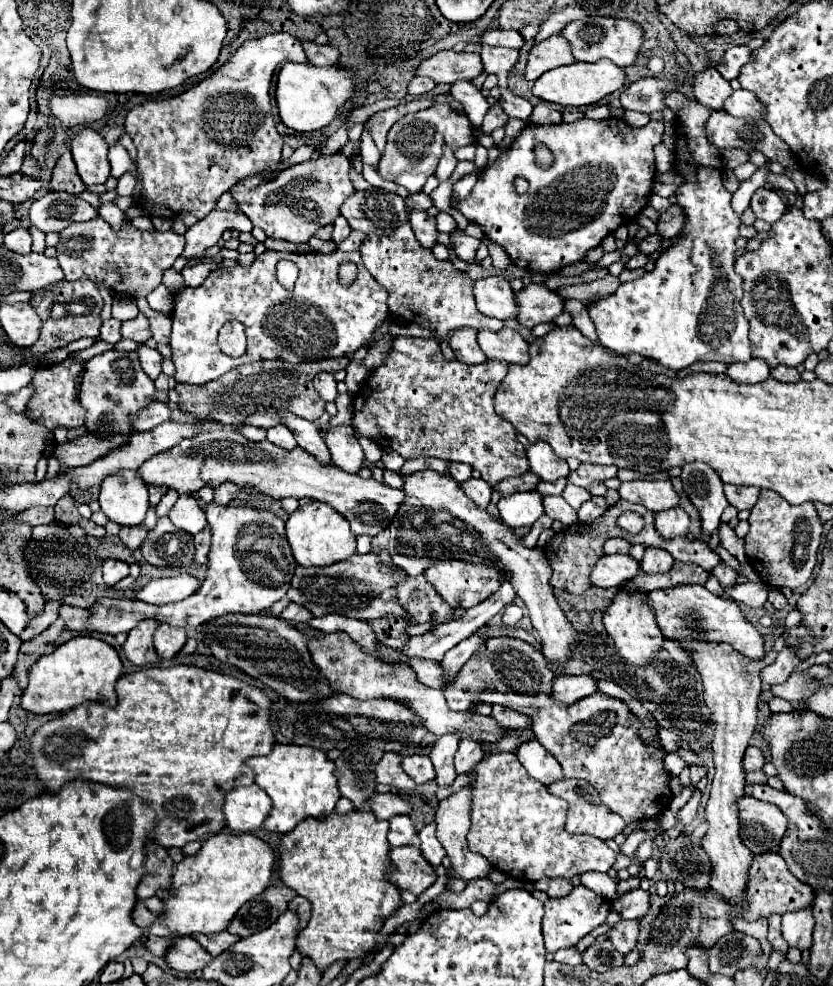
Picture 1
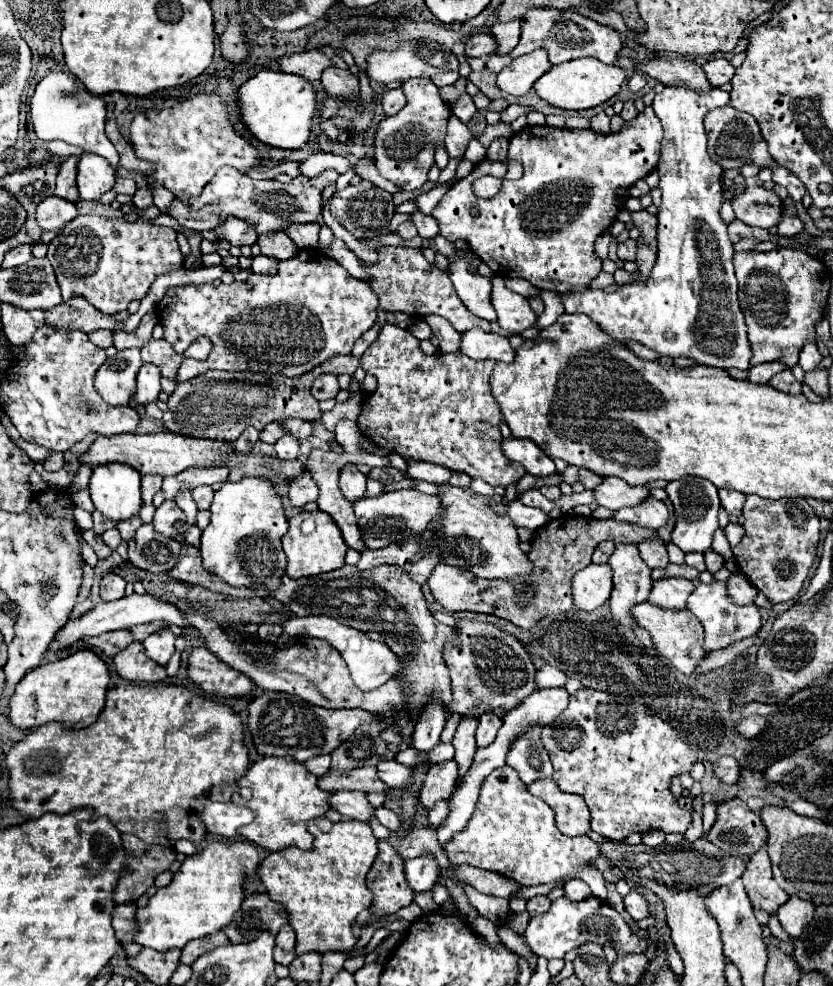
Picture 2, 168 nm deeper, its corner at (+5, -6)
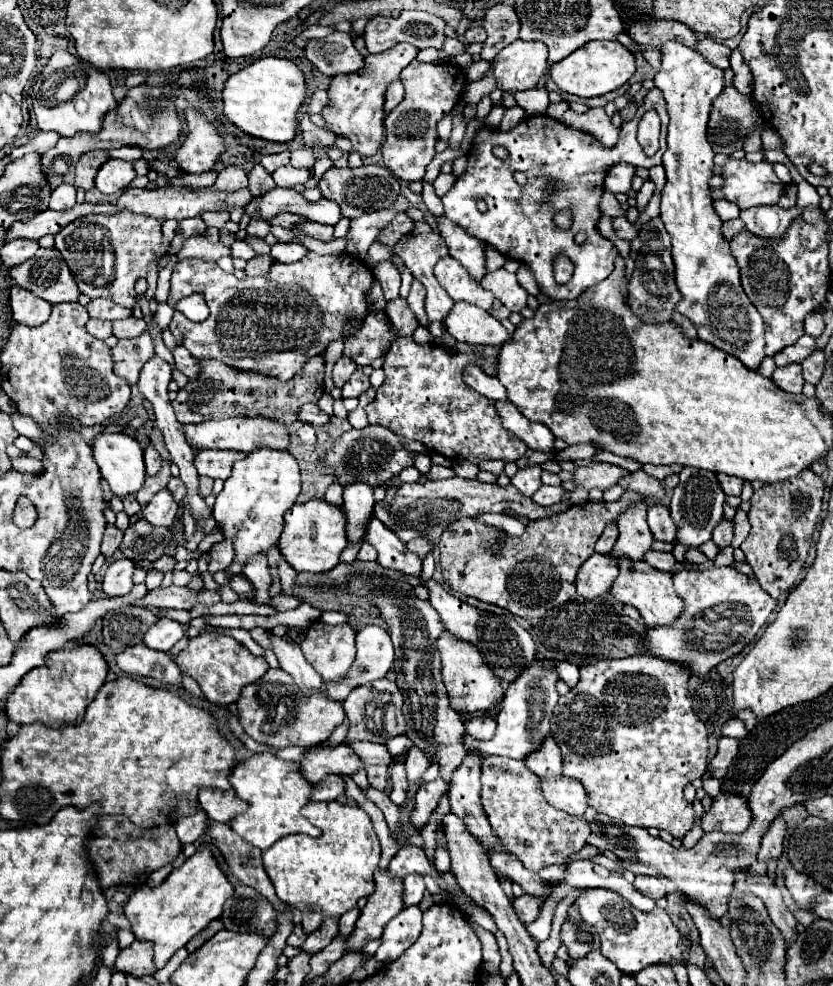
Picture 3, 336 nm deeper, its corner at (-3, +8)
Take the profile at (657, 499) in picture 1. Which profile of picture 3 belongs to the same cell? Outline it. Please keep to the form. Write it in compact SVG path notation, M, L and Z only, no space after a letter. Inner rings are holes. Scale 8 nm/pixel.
M592 462L586 466L578 466L572 470L572 482L576 484L576 488L570 492L570 502L572 504L584 504L584 490L592 490L592 488L600 488L600 490L608 490L610 486L614 486L622 476L626 476L628 472L612 466L612 464L602 464L602 462Z

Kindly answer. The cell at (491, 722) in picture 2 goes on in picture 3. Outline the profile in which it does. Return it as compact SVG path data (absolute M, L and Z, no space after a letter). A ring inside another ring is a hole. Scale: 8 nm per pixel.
M476 716L476 718L464 720L464 728L466 728L466 734L472 736L474 740L490 740L494 736L496 722L490 716Z

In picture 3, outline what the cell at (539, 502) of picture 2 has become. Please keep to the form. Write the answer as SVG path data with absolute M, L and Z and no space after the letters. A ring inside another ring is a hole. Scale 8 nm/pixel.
M526 466L522 470L518 470L514 474L514 478L510 478L510 482L526 496L532 496L540 486L540 474L542 474L542 468L540 466Z

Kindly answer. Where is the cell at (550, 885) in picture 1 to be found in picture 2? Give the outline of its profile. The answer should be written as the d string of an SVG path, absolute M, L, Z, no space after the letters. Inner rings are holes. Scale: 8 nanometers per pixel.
M536 896L528 900L528 914L536 916L540 912L546 912L550 908L550 898L548 896Z

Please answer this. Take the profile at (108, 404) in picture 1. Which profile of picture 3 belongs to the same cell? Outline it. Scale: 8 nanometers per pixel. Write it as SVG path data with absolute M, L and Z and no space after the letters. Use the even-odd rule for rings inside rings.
M142 299L141 310L143 318L147 322L148 329L136 338L126 338L118 340L118 344L112 348L112 362L114 362L114 372L122 376L130 386L138 382L138 374L142 366L154 356L154 344L150 336L149 327L151 325L151 311L149 301Z

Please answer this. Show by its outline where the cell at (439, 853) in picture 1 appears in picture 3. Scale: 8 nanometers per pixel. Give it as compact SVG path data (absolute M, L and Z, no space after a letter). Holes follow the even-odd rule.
M410 874L404 878L404 892L402 892L402 902L404 902L404 908L408 906L418 906L420 900L422 900L422 894L424 894L426 886L424 886L424 880L420 874Z

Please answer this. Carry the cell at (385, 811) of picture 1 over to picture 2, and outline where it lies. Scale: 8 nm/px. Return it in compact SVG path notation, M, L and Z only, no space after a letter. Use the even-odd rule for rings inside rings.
M348 790L332 792L330 806L336 808L342 816L348 816L360 822L370 822L370 818L374 818L374 812L376 812L376 808L368 802L364 792L348 792Z

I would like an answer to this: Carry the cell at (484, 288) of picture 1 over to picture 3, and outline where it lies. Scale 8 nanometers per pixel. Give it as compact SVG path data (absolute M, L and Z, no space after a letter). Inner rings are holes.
M436 218L438 222L438 232L442 234L444 242L450 248L450 256L454 260L458 260L468 272L470 276L480 282L482 276L486 274L484 270L484 246L478 238L474 238L472 234L468 234L462 226L456 226L454 222L450 222L448 218Z

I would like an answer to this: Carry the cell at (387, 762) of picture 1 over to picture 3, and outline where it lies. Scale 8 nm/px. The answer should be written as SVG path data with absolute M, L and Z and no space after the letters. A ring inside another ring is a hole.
M332 746L332 748L310 748L304 758L298 762L302 778L308 782L320 782L328 774L352 774L364 766L348 746Z

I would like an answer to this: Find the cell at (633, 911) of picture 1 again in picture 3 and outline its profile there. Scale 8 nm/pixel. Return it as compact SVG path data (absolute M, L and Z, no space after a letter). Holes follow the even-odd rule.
M636 875L633 884L645 896L658 900L665 897L668 892L664 880L666 879L656 876Z

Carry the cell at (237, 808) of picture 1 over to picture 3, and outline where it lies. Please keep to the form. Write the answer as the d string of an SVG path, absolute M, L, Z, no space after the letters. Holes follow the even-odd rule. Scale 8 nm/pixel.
M214 788L200 790L198 804L208 816L208 820L224 822L224 824L228 824L234 814L240 814L248 806L232 790L214 790Z

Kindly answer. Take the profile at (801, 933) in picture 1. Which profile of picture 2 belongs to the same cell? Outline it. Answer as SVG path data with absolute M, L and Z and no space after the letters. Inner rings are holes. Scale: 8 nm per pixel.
M792 896L788 900L788 904L784 904L778 910L776 916L778 916L780 926L784 928L784 932L790 938L798 938L802 934L802 930L810 924L812 914L814 914L814 904L812 902L802 900L800 896Z

